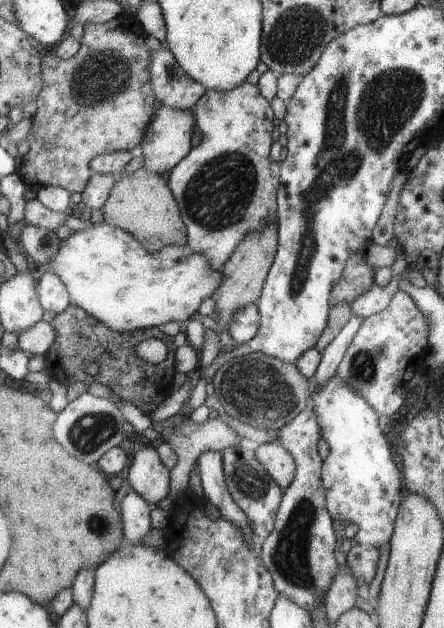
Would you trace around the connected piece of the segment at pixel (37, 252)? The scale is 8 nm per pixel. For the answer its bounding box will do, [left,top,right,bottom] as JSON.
[20,225,61,267]

